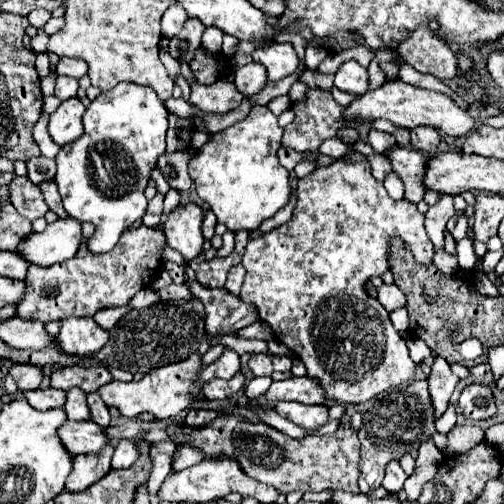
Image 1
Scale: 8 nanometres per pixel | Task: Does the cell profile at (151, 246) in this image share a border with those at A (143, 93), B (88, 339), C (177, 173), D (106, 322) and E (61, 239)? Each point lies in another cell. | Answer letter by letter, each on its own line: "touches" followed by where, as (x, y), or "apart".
A: touches (93, 235)
B: touches (76, 316)
C: apart
D: touches (109, 307)
E: touches (65, 259)

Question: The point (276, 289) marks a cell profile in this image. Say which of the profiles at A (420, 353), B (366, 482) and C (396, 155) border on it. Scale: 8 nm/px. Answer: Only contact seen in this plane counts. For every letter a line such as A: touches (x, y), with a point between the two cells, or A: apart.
A: touches (408, 352)
B: touches (389, 390)
C: touches (410, 201)

